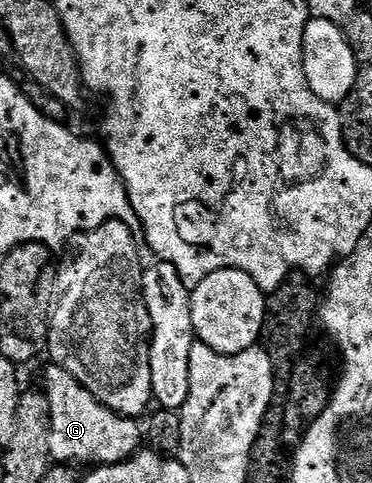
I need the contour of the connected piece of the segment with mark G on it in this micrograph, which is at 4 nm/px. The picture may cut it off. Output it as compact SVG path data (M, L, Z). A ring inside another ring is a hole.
M51 363L46 372L44 391L50 407L48 450L51 461L67 466L119 464L133 456L144 444L144 428L137 419L119 416L106 408L68 370Z

